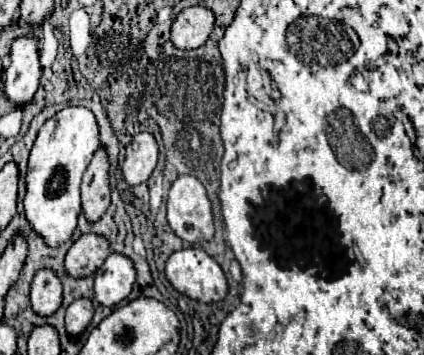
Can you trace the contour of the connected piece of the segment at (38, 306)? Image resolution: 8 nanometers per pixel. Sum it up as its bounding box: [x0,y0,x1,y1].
[30,269,62,317]

